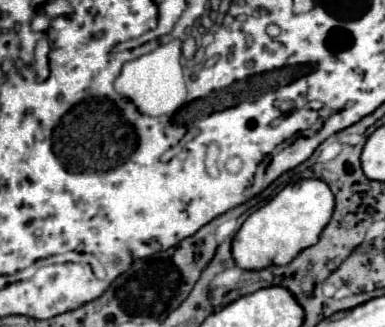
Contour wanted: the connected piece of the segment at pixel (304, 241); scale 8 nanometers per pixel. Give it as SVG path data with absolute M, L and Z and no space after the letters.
M302 179L286 185L268 205L254 211L232 241L232 257L242 269L288 265L300 251L318 243L322 229L332 217L332 191L322 179Z

